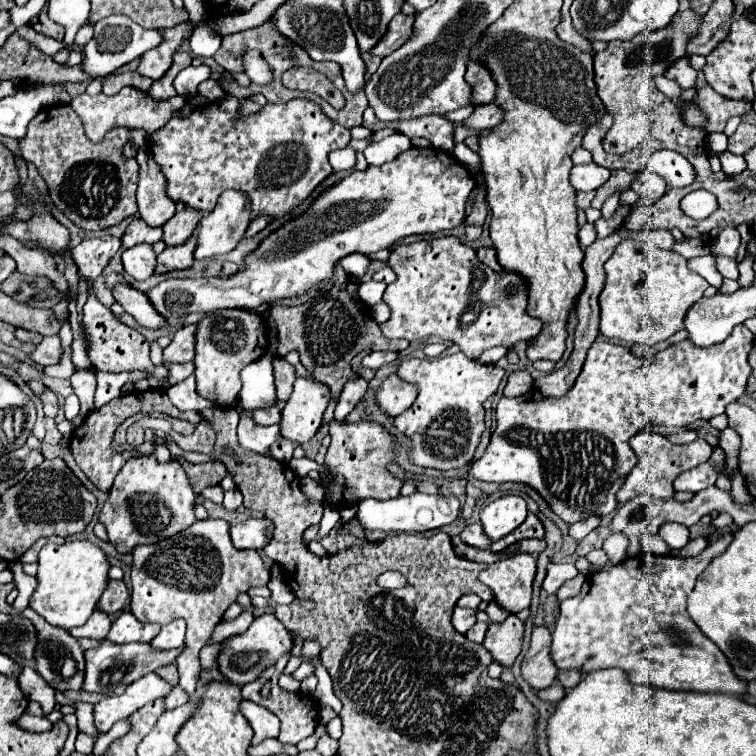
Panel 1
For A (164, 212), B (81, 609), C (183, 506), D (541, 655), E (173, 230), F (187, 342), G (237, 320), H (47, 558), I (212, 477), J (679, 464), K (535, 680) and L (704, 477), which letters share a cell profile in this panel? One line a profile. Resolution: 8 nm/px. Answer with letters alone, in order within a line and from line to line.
A
B H
C
D K
E
F
G
I
J
L

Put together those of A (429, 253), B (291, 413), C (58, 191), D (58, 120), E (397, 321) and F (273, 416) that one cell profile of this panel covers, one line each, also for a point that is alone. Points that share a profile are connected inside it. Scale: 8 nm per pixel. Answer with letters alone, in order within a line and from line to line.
A E
B
C D
F

